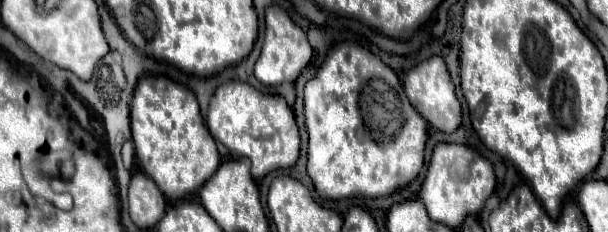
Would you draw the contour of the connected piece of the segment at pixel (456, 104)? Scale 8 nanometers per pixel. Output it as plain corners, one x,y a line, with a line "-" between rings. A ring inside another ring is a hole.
432,55
432,57
420,61
418,65
414,65
412,69
408,69
404,75
404,89
406,89
406,95
410,97
410,103
418,109
418,113
422,113
422,117
434,129
452,133
460,125
462,107
460,107
460,101
456,99
456,91
454,91
450,73
440,55

